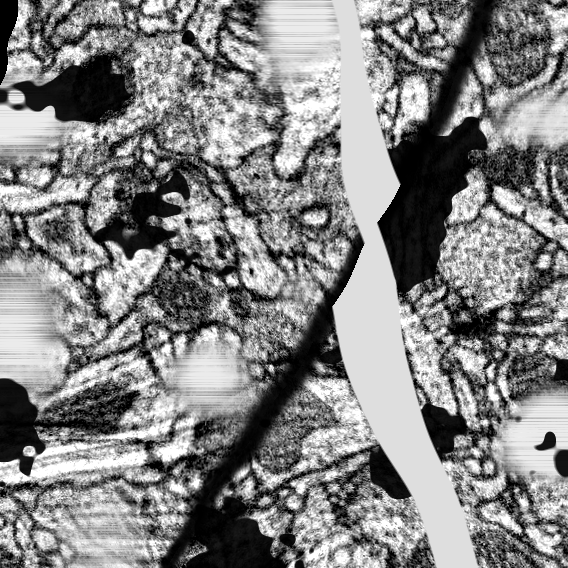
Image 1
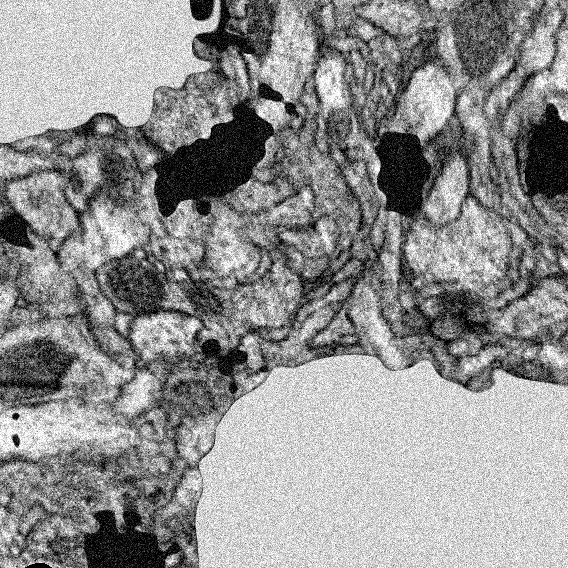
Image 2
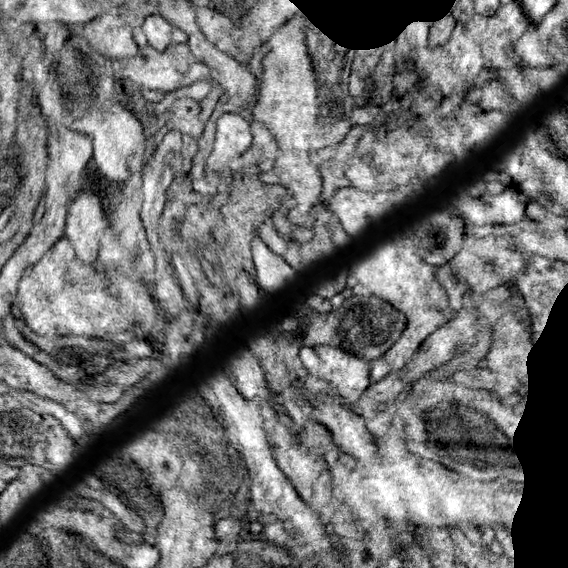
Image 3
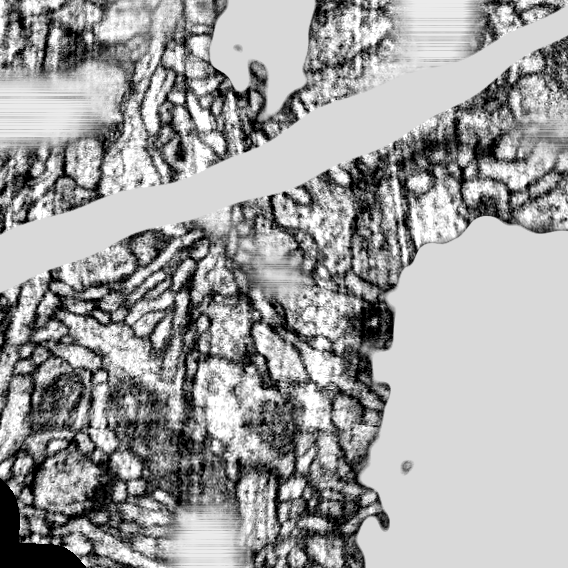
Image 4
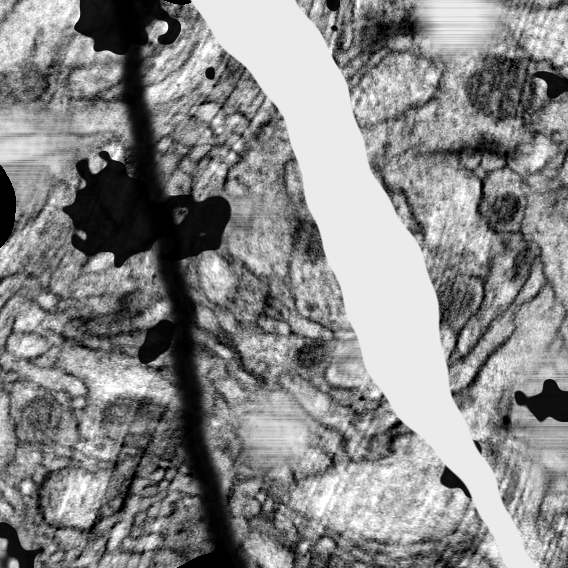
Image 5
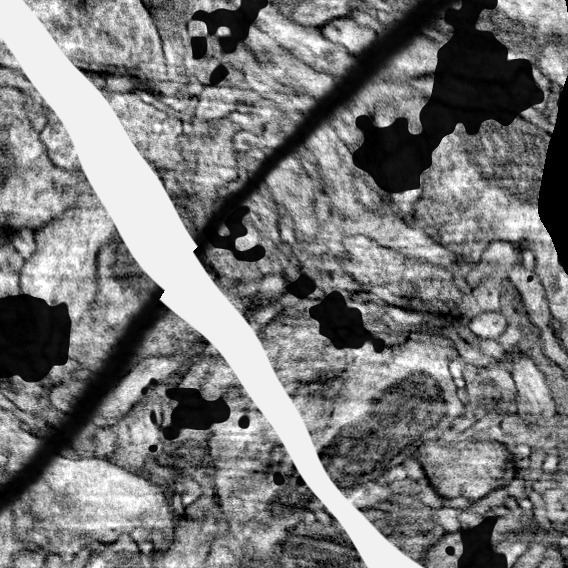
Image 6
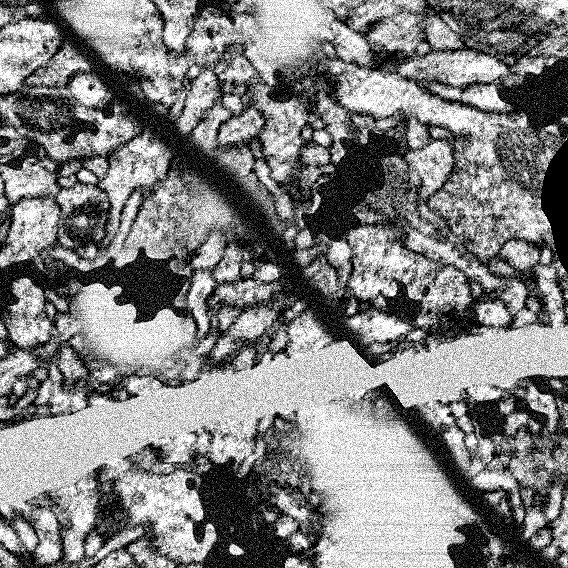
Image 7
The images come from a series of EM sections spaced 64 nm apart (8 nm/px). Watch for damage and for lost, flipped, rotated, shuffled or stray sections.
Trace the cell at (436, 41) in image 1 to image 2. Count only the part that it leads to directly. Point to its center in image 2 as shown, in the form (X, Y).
(360, 28)

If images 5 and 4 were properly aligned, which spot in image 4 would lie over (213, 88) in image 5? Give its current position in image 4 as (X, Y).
(201, 17)

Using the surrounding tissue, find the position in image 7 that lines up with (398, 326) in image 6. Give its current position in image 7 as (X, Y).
(385, 336)

